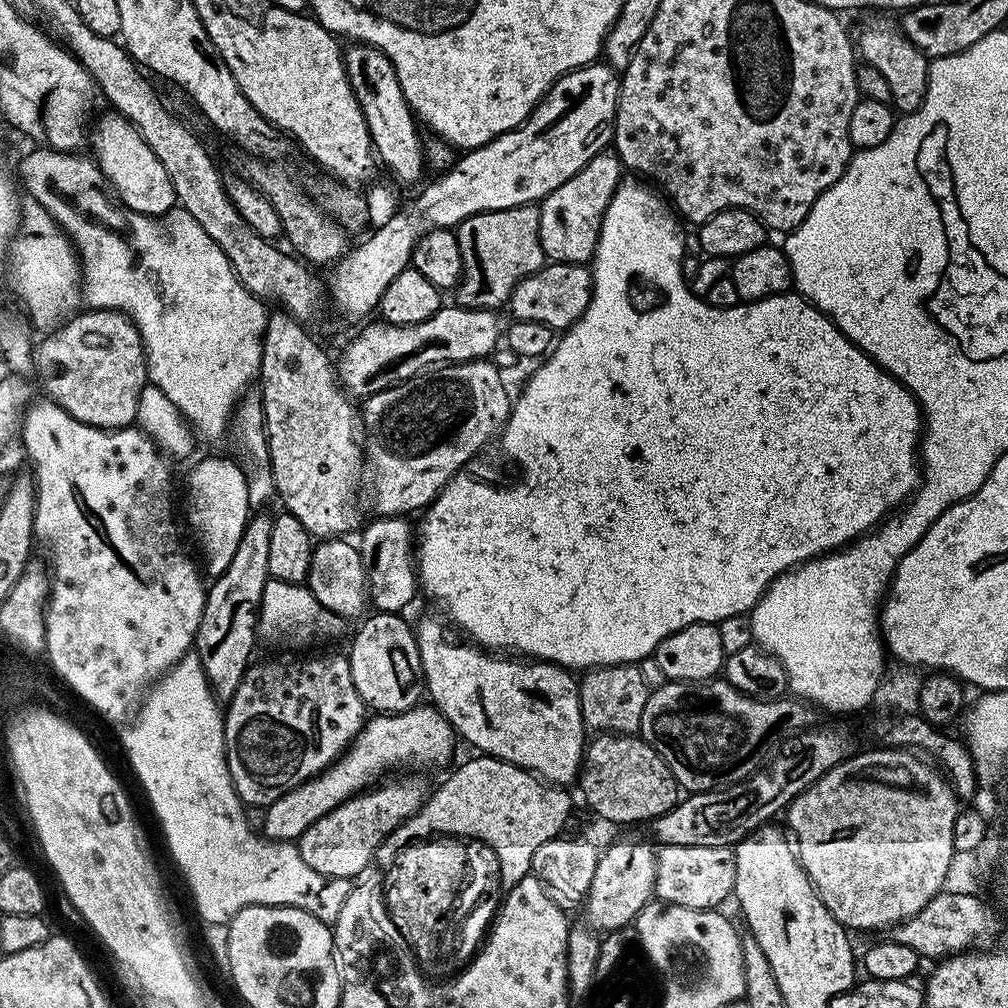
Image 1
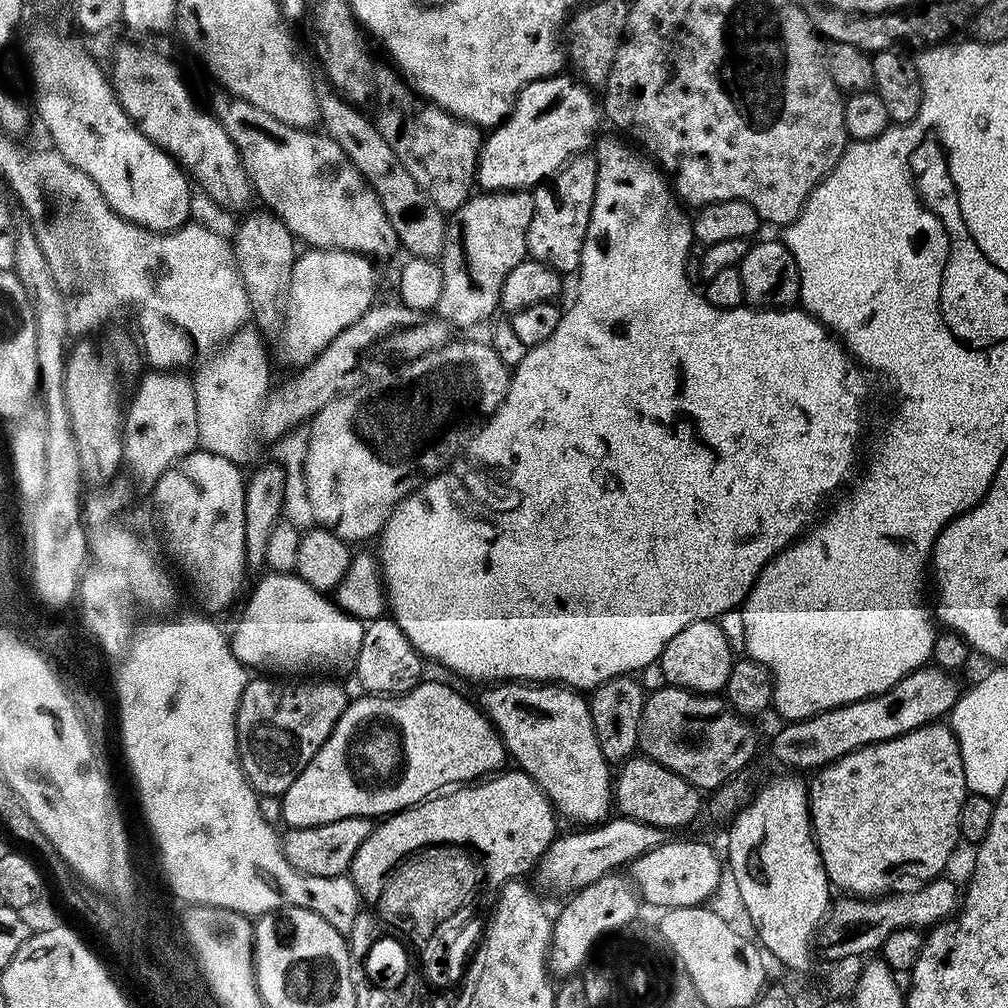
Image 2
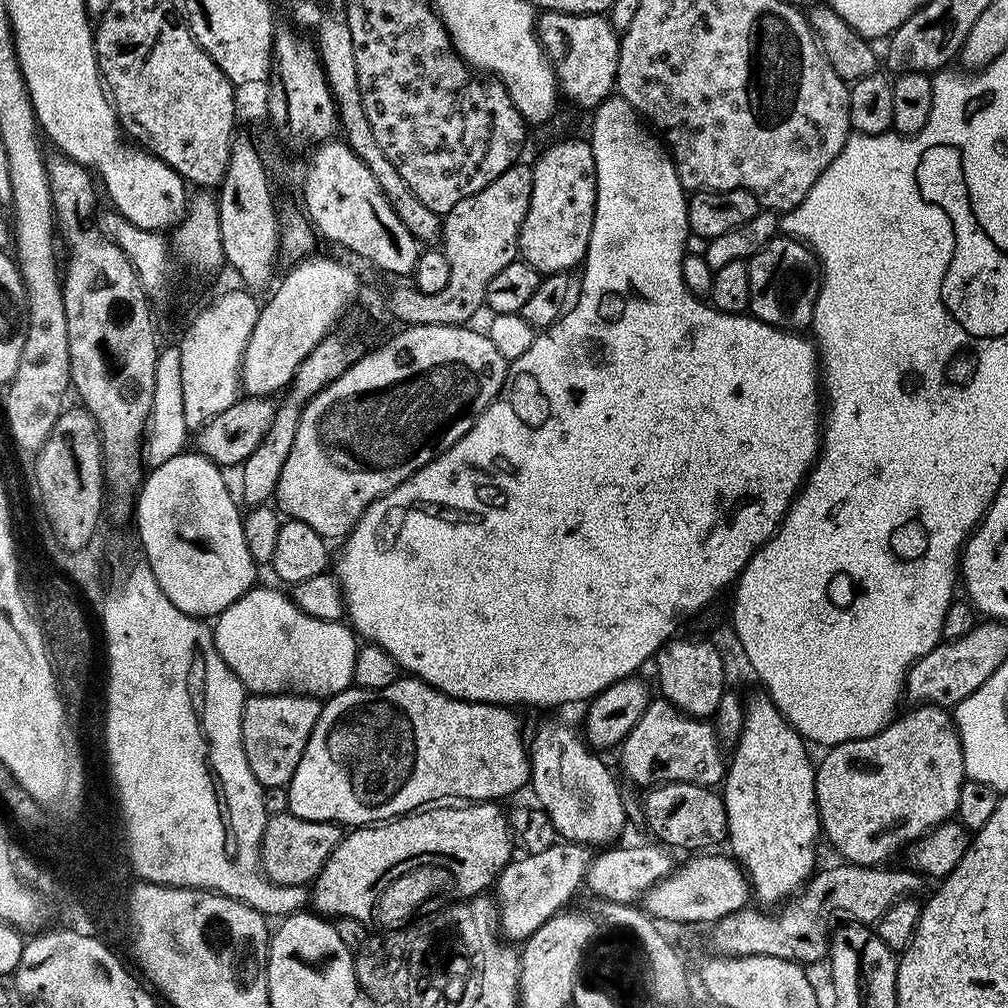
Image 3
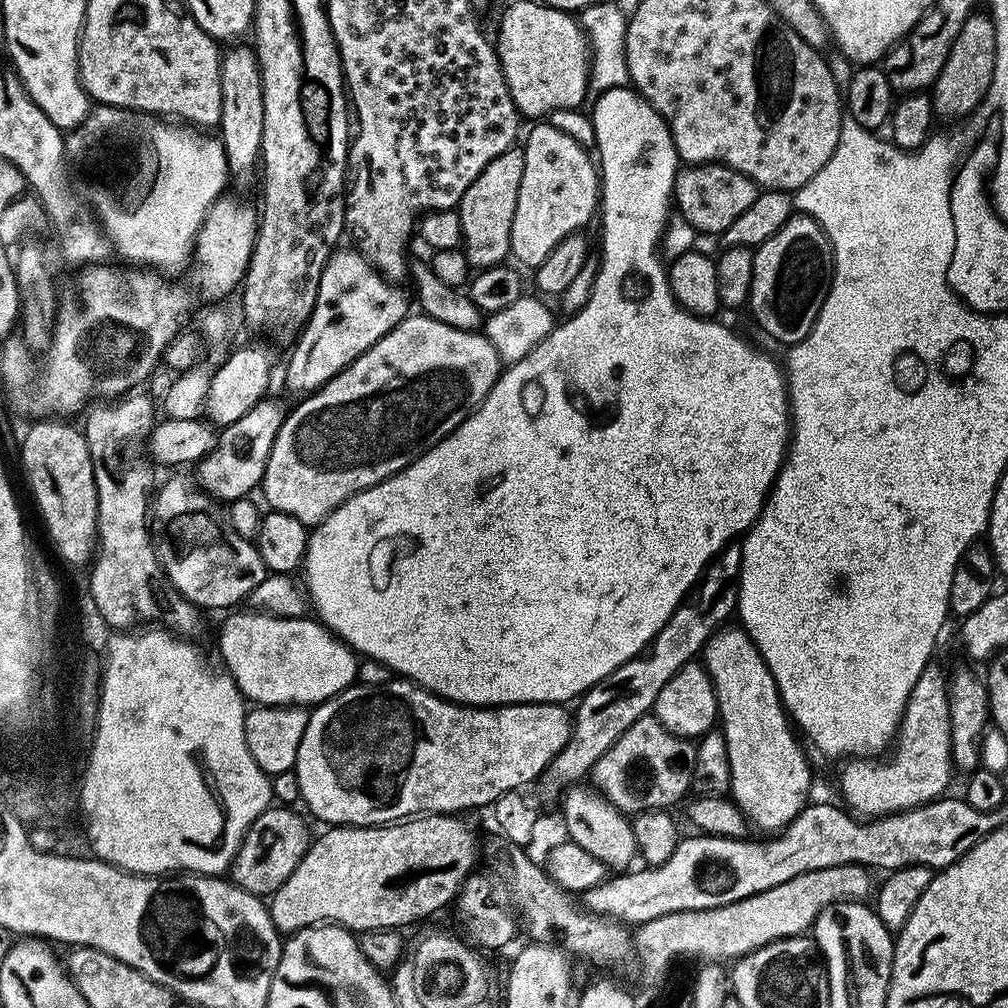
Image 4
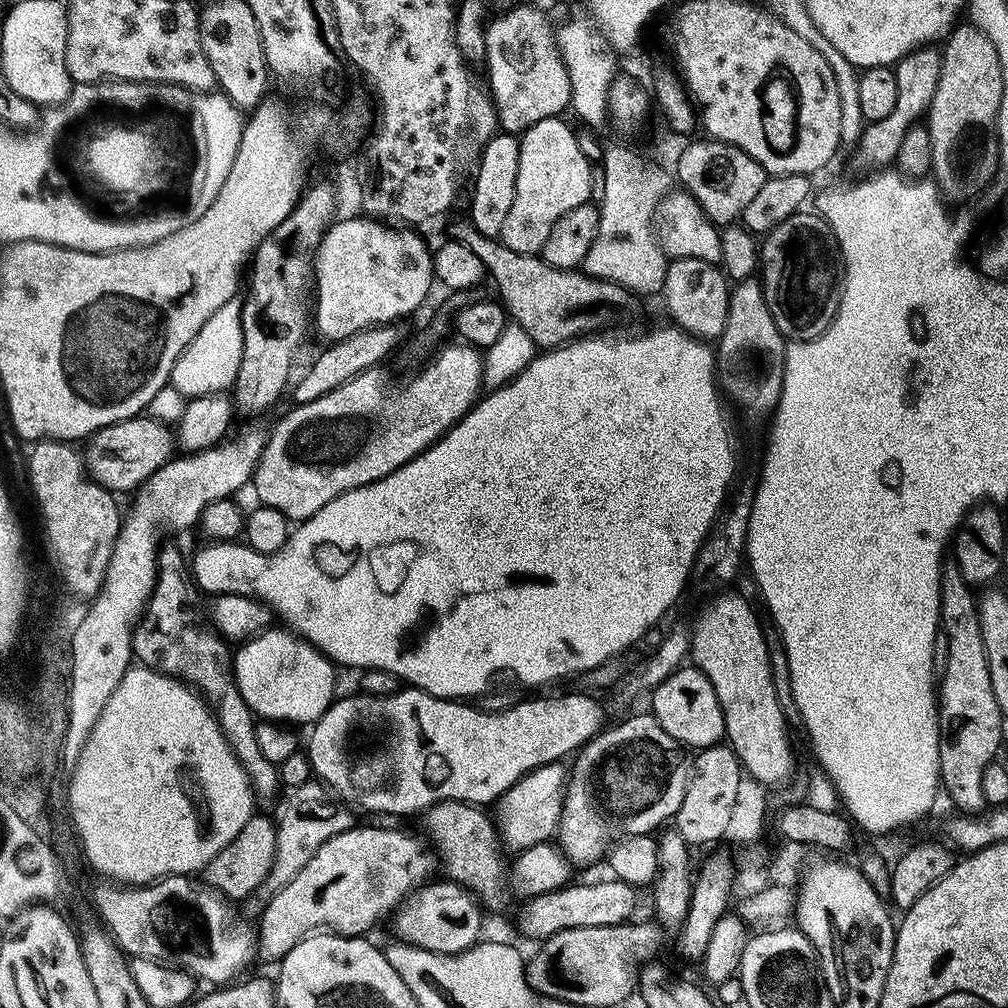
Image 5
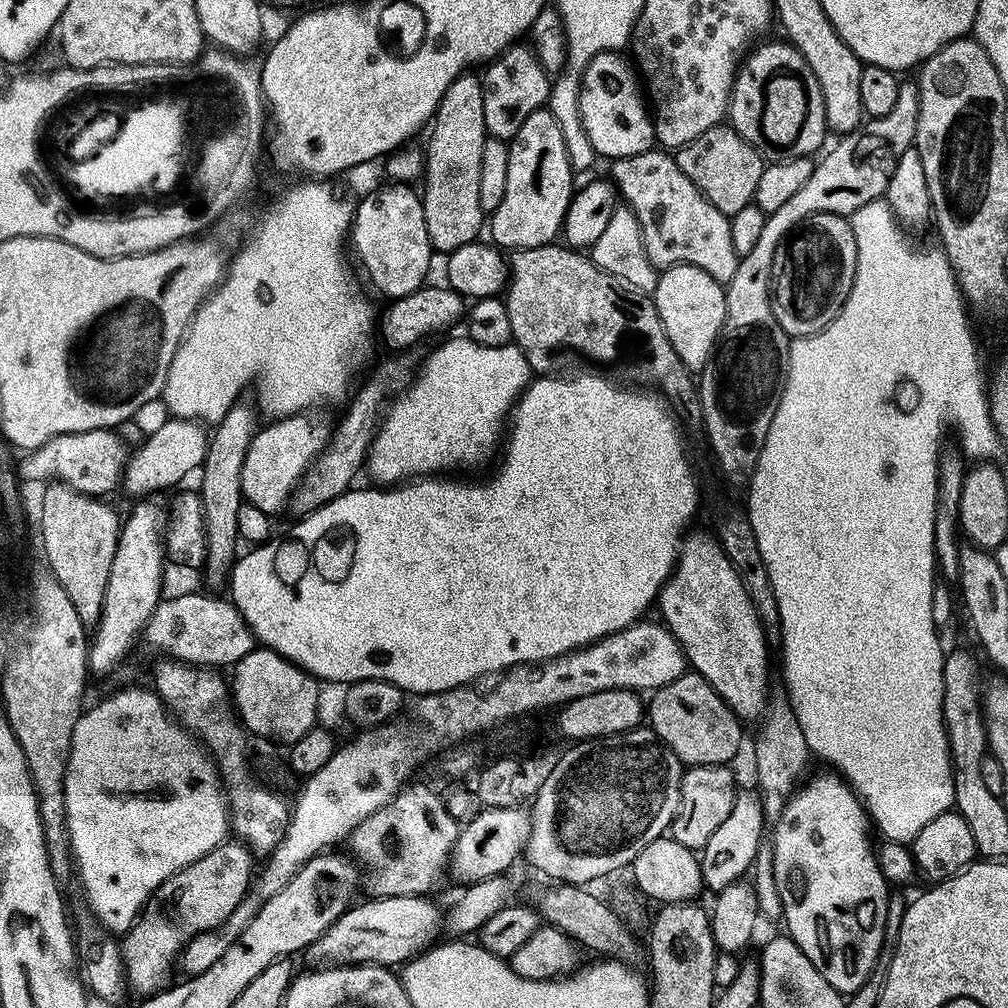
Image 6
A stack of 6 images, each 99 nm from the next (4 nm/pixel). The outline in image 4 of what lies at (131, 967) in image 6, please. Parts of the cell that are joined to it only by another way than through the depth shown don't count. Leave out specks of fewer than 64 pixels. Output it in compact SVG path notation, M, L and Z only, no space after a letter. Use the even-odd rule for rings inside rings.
M269 806L265 812L258 814L230 865L231 883L250 894L268 898L284 885L290 874L294 874L300 860L308 852L310 835L303 818L295 816L292 811L288 806Z

